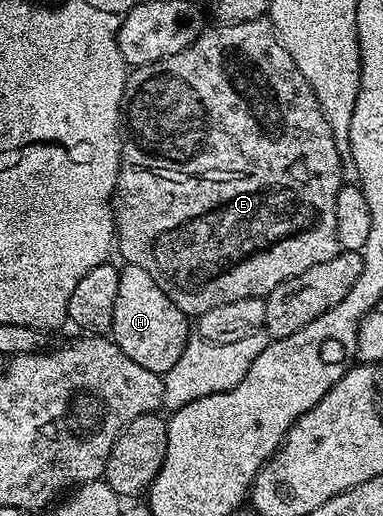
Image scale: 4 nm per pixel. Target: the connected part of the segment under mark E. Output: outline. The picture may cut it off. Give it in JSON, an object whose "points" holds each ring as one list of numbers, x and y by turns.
{"points":[[263,18,250,22,236,22,235,24,215,23,213,27,203,30,196,38,196,42,192,42,187,48,180,50,180,54,168,54,168,58,160,58,160,62,152,62,134,68,127,75,126,85,122,91,122,116,124,117,124,131,120,136,122,158,118,165,118,187,114,189,112,197,117,255,119,252,126,264,135,264,140,266,140,270,148,270,148,274,152,274,156,286,160,286,160,290,164,290,164,294,168,294,168,298,172,298,174,305,190,318,203,316,208,310,212,310,212,306,224,306,228,302,236,302,240,298,252,298,253,296,265,298,270,295,272,290,276,290,276,286,280,286,280,282,284,282,296,274,304,274,304,270,308,270,320,262,328,262,328,258,338,255,340,251,336,238,336,194,344,183,344,177,342,177,344,161,336,150,336,138,332,138,332,126,328,126,328,118,324,118,324,110,320,110,320,102,316,98,312,86,308,86,308,78,304,78,304,74,300,74,296,62,292,62,292,54,288,54,288,50,284,50,284,46,269,19]]}

